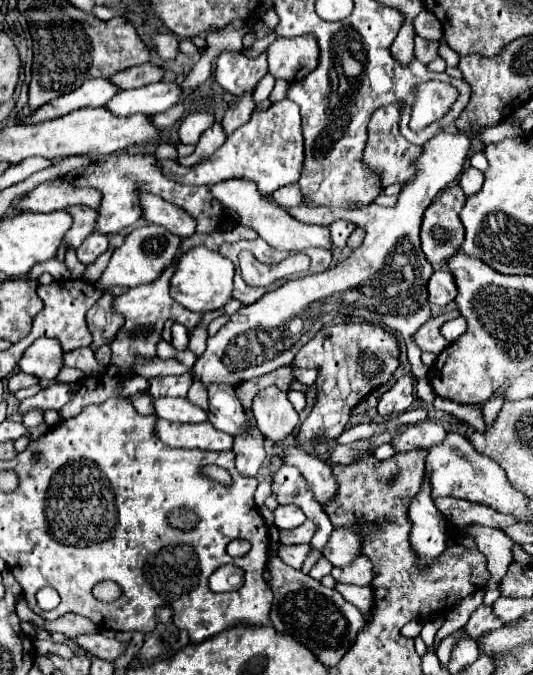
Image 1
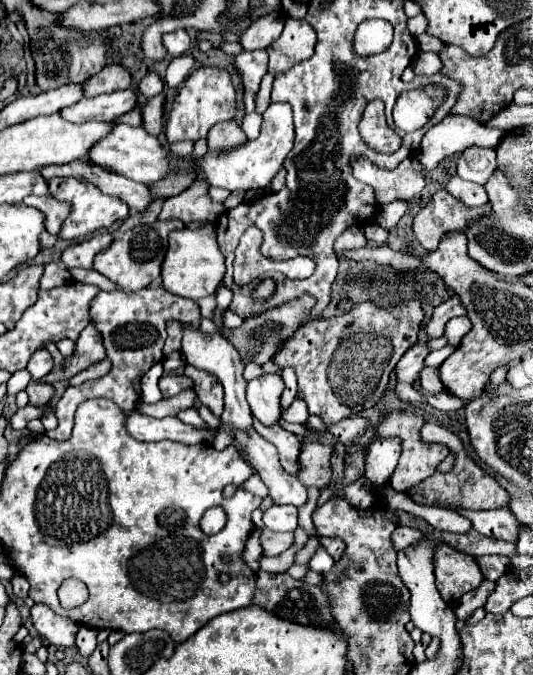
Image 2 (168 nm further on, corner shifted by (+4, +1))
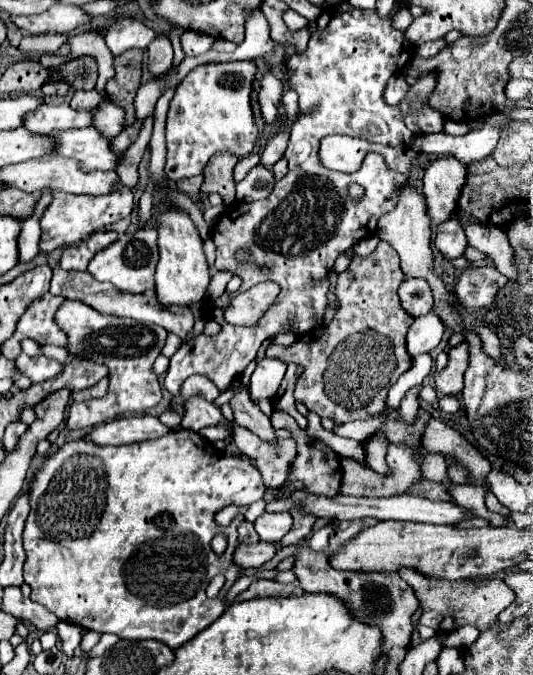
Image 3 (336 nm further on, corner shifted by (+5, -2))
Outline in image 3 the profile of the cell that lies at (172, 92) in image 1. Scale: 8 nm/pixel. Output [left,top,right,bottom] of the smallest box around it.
[25,104,97,134]

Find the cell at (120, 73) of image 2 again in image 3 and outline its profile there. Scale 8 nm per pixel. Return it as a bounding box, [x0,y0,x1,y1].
[71,90,107,110]

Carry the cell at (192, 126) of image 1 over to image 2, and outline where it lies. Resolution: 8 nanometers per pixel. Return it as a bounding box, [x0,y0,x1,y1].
[164,67,236,143]

